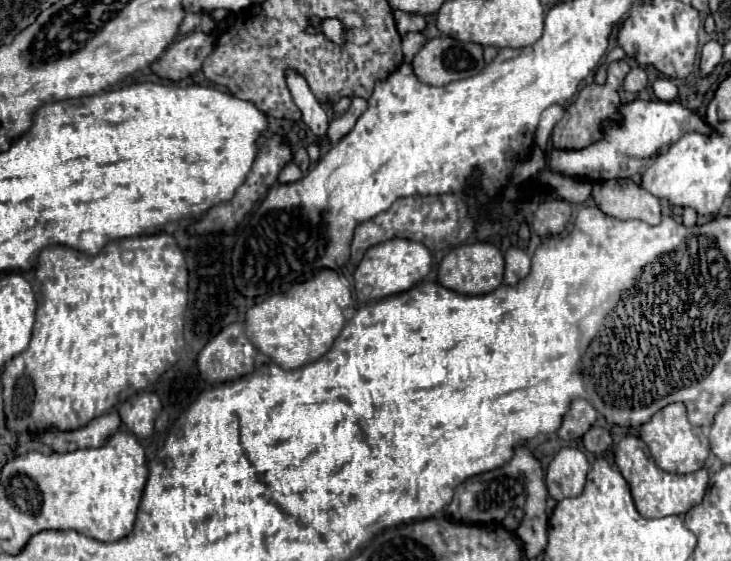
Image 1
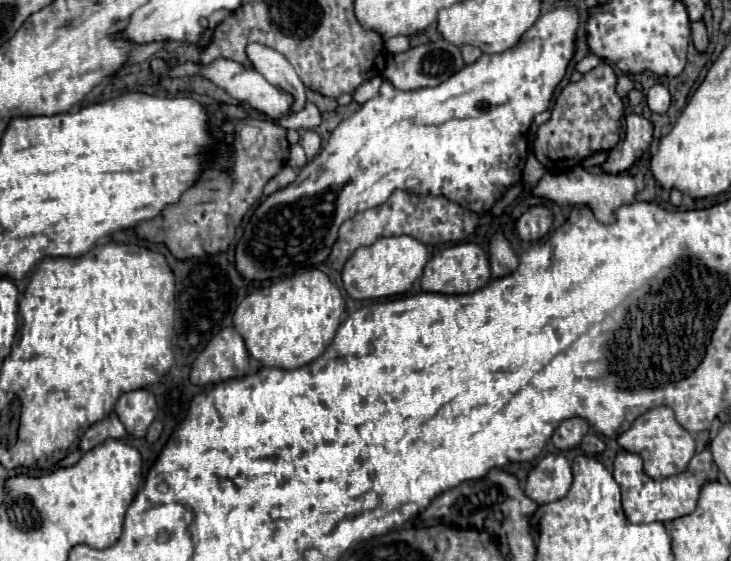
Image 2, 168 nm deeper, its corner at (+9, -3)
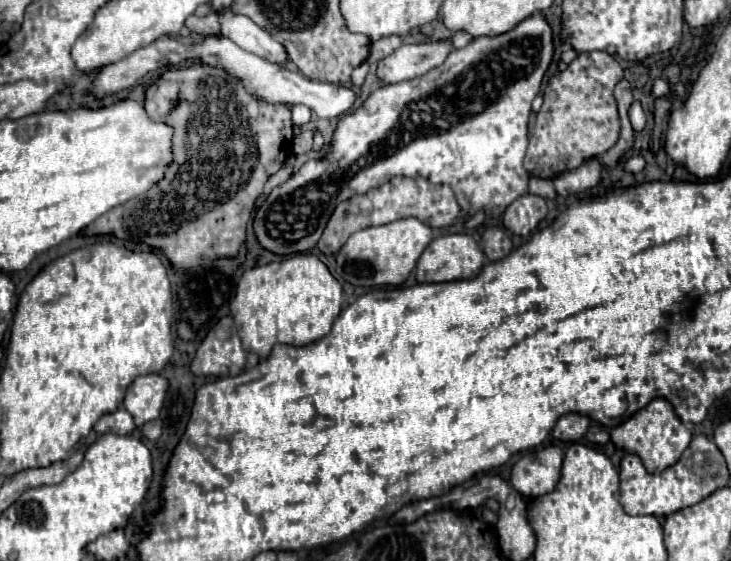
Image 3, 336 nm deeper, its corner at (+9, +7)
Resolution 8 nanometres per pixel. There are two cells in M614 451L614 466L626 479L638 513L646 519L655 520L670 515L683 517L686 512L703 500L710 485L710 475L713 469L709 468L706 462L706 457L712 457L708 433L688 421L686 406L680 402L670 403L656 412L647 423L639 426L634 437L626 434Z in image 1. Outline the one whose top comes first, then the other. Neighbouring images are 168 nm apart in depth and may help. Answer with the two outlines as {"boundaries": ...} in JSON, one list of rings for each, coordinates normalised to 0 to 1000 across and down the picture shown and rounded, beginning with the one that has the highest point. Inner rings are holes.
{"boundaries":[[[[930,717],[917,718],[897,734],[885,754],[874,759],[871,775],[885,793],[897,829],[911,843],[949,843],[967,829],[966,815],[974,815],[969,772],[941,750],[938,724]]],[[[856,774],[855,781],[840,799],[840,804],[840,831],[856,854],[873,914],[884,925],[896,927],[917,918],[934,922],[938,913],[962,891],[971,865],[971,847],[975,836],[969,829],[949,840],[949,843],[940,845],[919,845],[906,840],[895,824],[895,816],[891,816],[885,793],[877,786],[871,774],[867,774],[867,779]]]]}

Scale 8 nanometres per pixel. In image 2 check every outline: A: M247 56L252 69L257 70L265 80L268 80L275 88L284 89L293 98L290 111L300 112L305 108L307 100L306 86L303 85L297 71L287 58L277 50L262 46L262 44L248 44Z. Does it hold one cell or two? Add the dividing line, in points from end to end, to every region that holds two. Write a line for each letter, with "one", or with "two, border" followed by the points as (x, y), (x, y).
A: one

